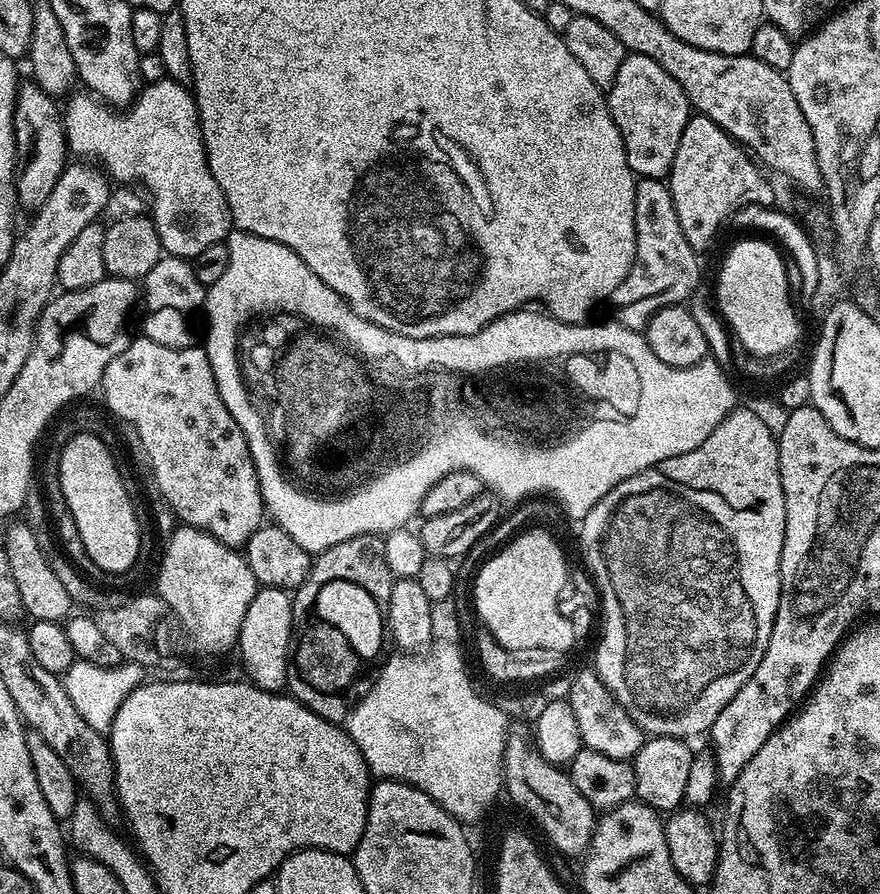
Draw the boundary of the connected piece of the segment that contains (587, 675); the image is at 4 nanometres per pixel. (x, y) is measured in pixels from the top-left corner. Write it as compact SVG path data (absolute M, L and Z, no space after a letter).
M591 667L582 669L573 678L566 699L570 710L574 710L574 719L578 721L578 734L583 747L626 761L631 761L638 754L646 739L645 732L636 725L634 718L630 718L630 714L626 714L624 707L617 702L611 690L600 681L600 675Z

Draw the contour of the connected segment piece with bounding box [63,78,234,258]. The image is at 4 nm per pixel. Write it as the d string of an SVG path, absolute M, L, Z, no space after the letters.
M167 78L144 84L135 100L123 110L101 102L95 95L84 95L88 96L73 95L63 113L71 155L76 158L100 156L113 181L120 180L116 182L124 186L131 185L131 180L141 184L139 187L150 197L150 218L158 230L161 249L167 255L191 258L202 254L206 246L225 243L228 233L234 228L232 215L218 182L214 182L214 174L210 174L195 95L185 85Z

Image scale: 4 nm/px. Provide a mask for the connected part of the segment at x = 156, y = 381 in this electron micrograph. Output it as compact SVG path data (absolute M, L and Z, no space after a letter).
M145 338L133 339L106 366L98 388L104 391L103 407L109 413L112 411L117 421L132 424L148 455L156 488L176 511L180 519L177 521L218 538L227 548L243 549L244 543L265 523L266 509L246 434L238 430L238 422L226 410L218 386L214 386L214 370L210 370L210 358L206 358L203 347L170 349Z

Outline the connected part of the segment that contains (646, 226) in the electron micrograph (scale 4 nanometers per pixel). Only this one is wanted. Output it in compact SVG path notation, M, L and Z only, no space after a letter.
M637 179L634 190L634 230L636 231L636 260L630 266L630 274L614 290L610 304L616 307L615 323L626 326L630 330L643 333L650 318L660 308L671 304L684 304L693 295L697 284L701 283L700 264L696 261L697 249L686 242L686 234L682 234L682 226L678 223L678 210L674 210L674 198L670 194L664 180Z

